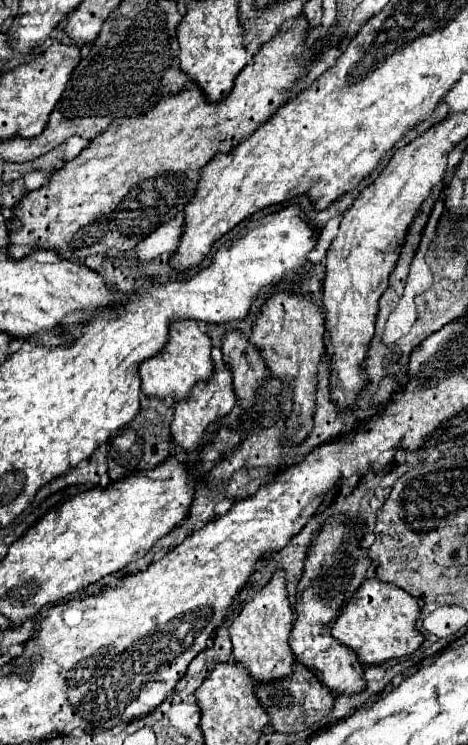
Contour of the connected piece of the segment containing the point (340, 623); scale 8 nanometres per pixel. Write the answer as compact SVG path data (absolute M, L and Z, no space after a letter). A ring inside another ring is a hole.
M366 579L366 583L362 583L362 587L358 589L358 595L350 599L342 615L336 619L332 635L342 645L354 649L362 663L380 665L388 659L408 655L422 645L424 635L416 629L420 613L422 607L418 605L418 599L414 595L396 585L382 583L378 579Z

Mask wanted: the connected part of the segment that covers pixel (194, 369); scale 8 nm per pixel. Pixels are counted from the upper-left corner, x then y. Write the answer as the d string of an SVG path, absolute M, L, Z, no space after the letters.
M176 321L170 325L170 341L166 345L166 351L158 353L152 359L146 359L140 365L140 379L142 379L142 391L148 397L158 399L172 399L174 403L184 401L190 397L190 391L196 383L208 381L214 373L214 363L210 357L212 341L210 337L198 327L196 321Z

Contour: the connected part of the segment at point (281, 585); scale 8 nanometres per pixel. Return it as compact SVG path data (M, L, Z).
M276 569L270 577L270 581L254 593L250 603L244 605L240 615L234 619L230 627L230 639L232 639L232 655L238 663L242 663L254 683L264 683L270 679L280 679L290 675L294 653L288 645L288 635L292 627L292 607L288 599L286 589L286 573L284 569Z

